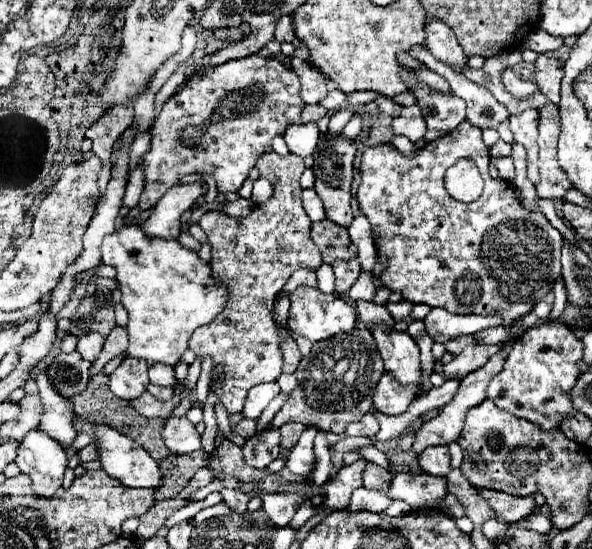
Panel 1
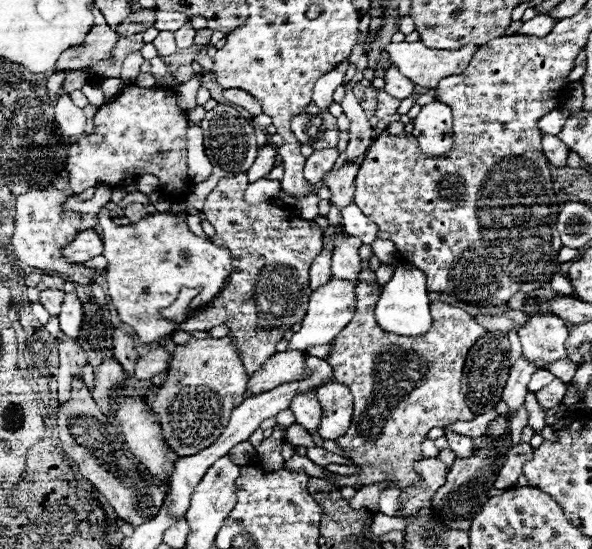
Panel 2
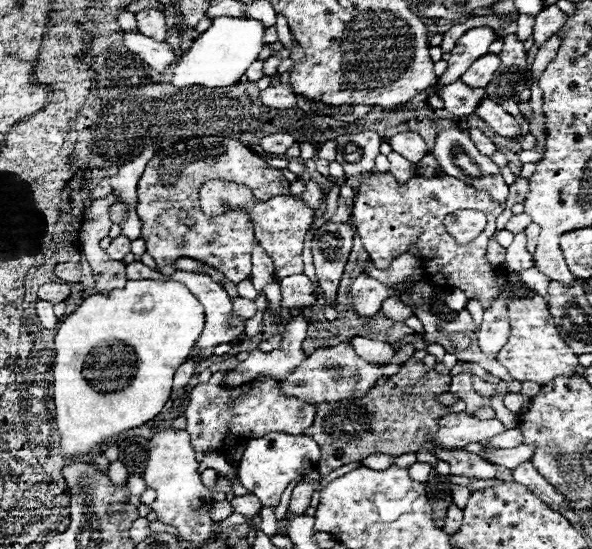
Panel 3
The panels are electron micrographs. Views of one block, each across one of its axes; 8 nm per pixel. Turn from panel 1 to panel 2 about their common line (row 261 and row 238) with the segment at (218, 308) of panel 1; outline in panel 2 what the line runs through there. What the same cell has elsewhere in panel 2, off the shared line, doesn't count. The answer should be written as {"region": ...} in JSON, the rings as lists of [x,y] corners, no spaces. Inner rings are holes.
{"region":[[[178,202],[168,212],[150,214],[146,220],[128,226],[116,226],[108,216],[108,210],[98,214],[104,240],[102,254],[108,260],[108,296],[112,298],[120,320],[128,324],[144,344],[162,342],[178,330],[178,322],[164,320],[162,308],[168,308],[176,300],[180,288],[200,290],[188,306],[188,312],[196,312],[210,304],[210,300],[222,290],[232,270],[230,252],[226,248],[198,238],[190,232],[182,218],[174,216],[182,210],[186,210],[186,204]]]}

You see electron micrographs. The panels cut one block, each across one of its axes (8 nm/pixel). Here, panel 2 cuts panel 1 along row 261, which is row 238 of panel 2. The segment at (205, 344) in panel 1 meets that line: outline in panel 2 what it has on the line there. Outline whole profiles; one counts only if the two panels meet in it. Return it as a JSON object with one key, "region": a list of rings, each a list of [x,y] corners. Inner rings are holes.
{"region":[[[248,174],[220,178],[218,186],[208,194],[202,208],[204,218],[216,228],[214,244],[222,244],[232,256],[232,274],[220,294],[202,310],[190,314],[180,330],[210,330],[218,324],[228,324],[230,336],[236,340],[246,372],[256,374],[262,364],[276,352],[276,342],[300,322],[306,314],[310,262],[322,252],[322,230],[314,220],[304,220],[292,206],[276,206],[274,200],[248,204],[244,190]]]}

